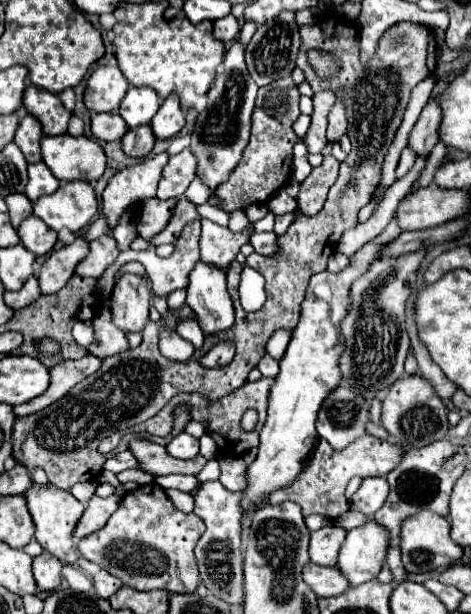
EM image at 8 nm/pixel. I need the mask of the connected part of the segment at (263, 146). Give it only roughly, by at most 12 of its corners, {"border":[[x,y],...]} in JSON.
{"border":[[293,79],[259,89],[249,145],[217,187],[227,211],[265,203],[291,175]]}

